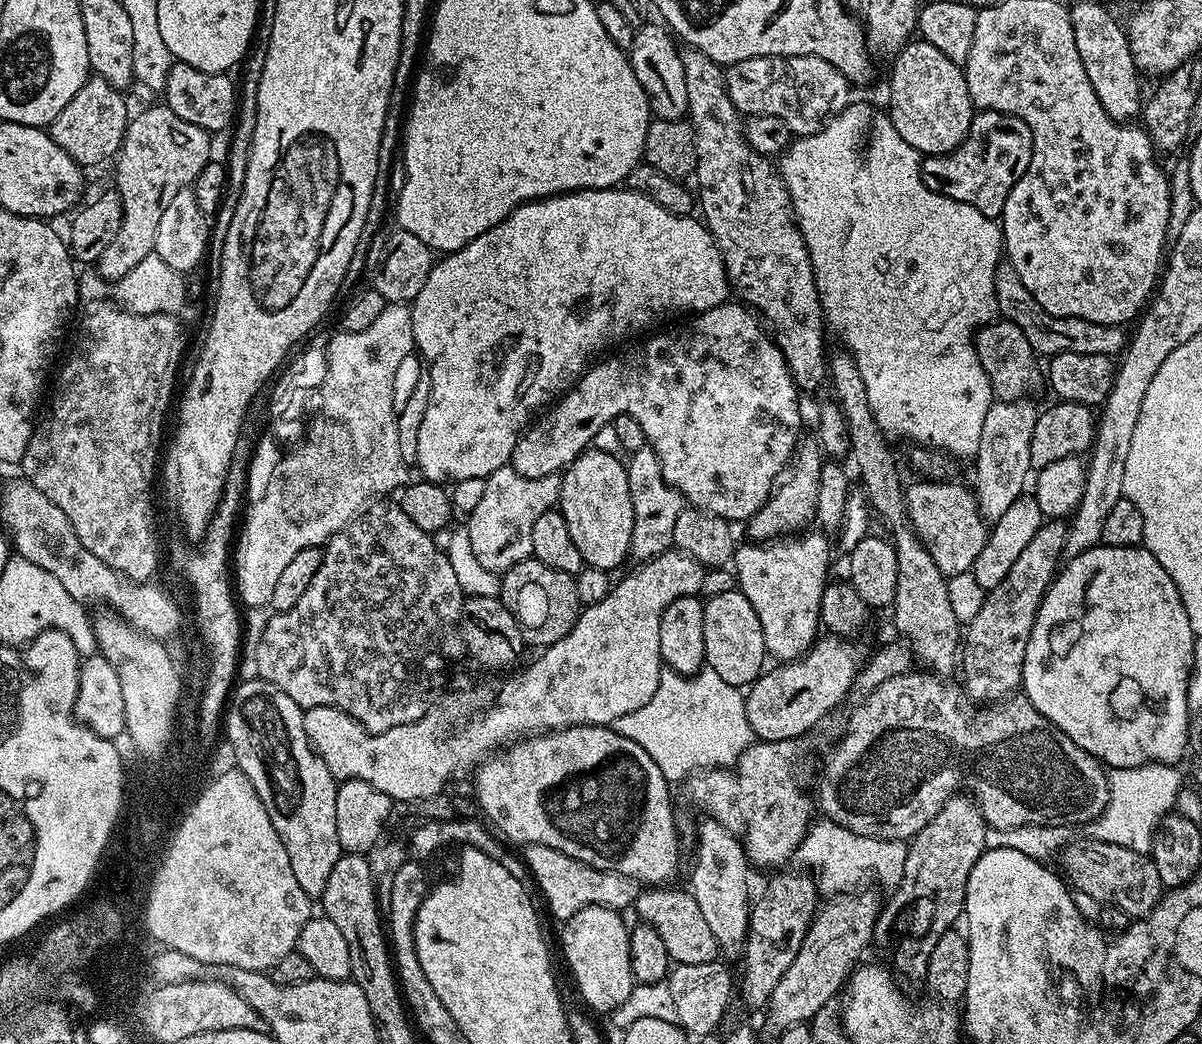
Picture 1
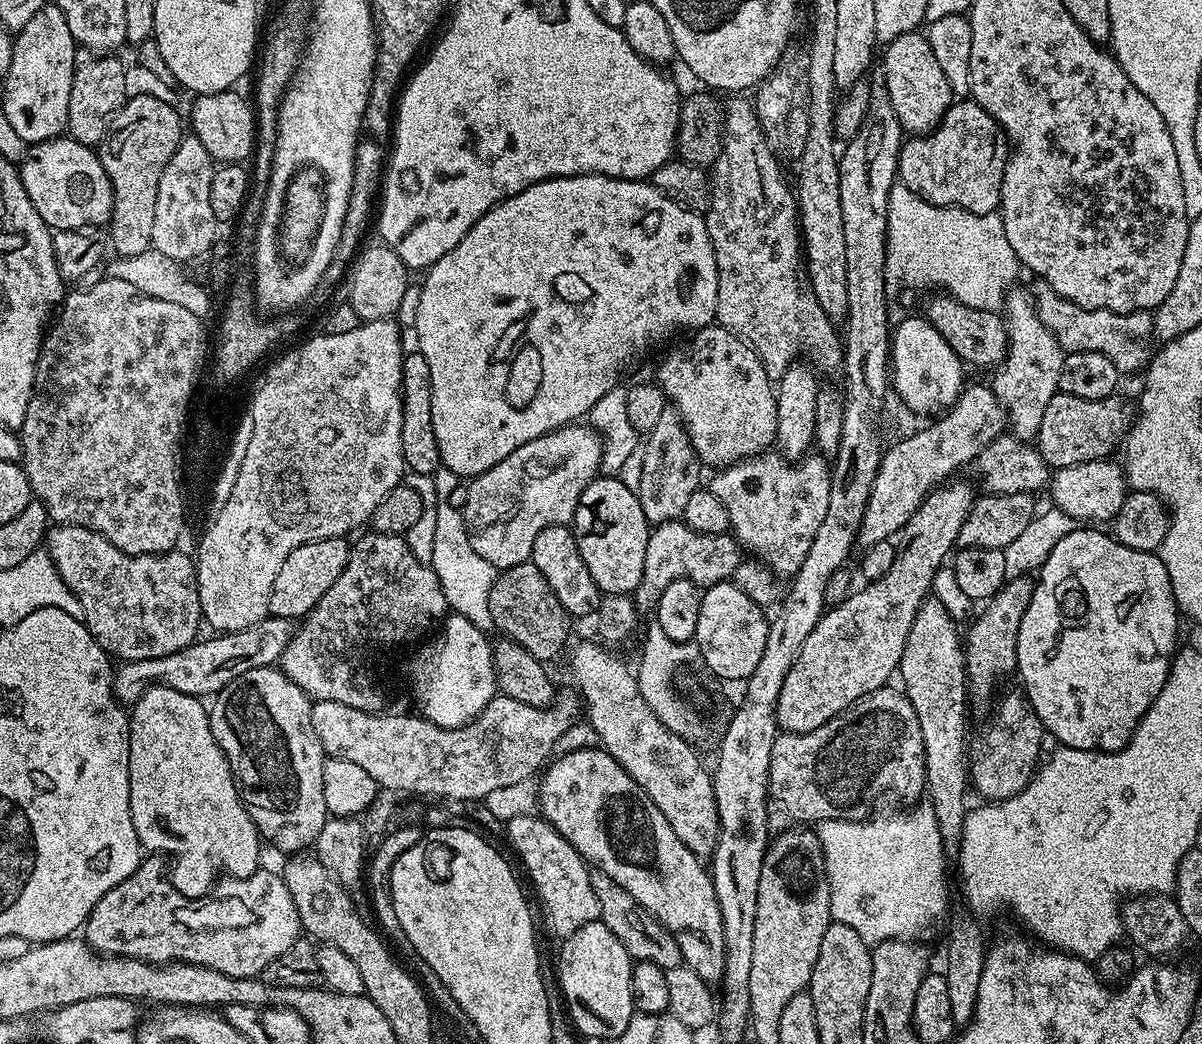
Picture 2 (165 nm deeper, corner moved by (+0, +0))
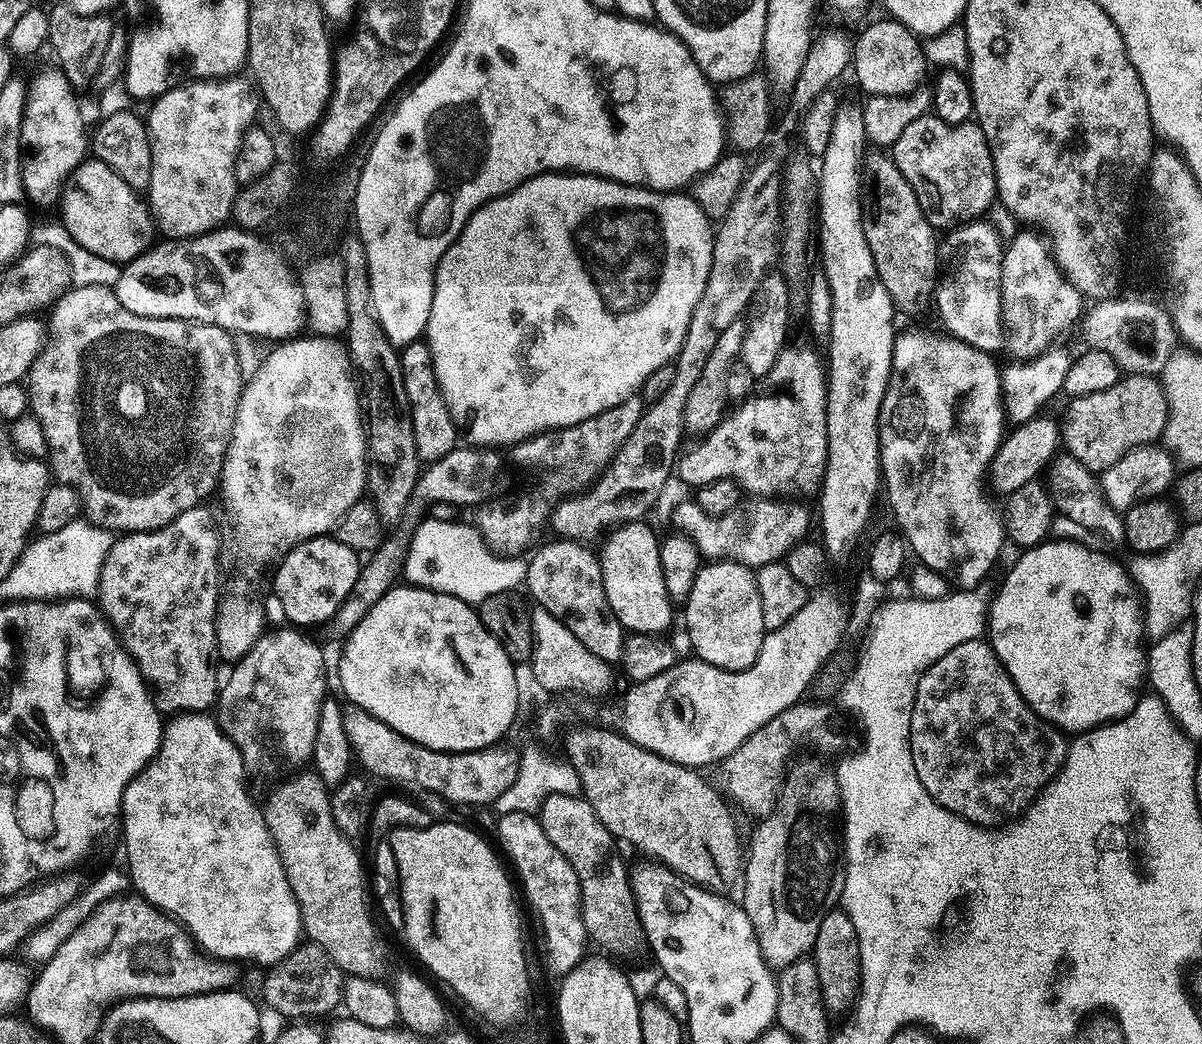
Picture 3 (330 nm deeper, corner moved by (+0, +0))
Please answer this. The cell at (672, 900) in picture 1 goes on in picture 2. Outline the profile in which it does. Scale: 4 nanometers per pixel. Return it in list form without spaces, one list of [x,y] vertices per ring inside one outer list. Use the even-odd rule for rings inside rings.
[[[599,870],[590,871],[590,886],[594,886],[594,894],[598,897],[598,906],[600,907],[600,919],[626,946],[628,955],[633,961],[649,960],[663,968],[681,967],[680,944],[675,935],[669,932],[659,920],[655,920],[641,904],[628,893],[614,878],[610,878],[606,873]]]

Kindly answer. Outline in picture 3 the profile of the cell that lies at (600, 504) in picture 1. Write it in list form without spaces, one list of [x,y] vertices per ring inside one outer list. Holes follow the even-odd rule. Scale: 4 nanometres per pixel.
[[[631,520],[628,524],[612,528],[603,537],[602,543],[604,545],[598,548],[602,586],[606,590],[606,602],[610,602],[610,610],[614,610],[620,625],[629,633],[664,634],[672,624],[674,602],[666,594],[666,582],[662,578],[660,561],[660,540],[655,530],[644,520]]]

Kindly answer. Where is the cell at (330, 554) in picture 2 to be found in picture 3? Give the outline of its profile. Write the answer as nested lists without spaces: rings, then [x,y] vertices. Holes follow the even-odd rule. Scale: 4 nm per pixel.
[[[331,535],[315,536],[294,546],[294,550],[290,550],[275,565],[276,577],[272,580],[276,600],[288,619],[285,621],[304,630],[308,630],[311,624],[325,625],[351,593],[361,565],[361,557],[350,550],[350,546],[338,542]]]

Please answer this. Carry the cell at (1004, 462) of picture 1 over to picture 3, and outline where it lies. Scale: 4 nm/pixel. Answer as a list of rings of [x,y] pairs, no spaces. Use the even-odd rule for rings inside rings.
[[[1017,231],[1007,241],[1000,263],[1000,318],[1004,326],[1003,347],[1013,361],[1034,360],[1052,348],[1059,341],[1056,339],[1081,319],[1080,303],[1080,291],[1061,275],[1049,245],[1035,231]]]

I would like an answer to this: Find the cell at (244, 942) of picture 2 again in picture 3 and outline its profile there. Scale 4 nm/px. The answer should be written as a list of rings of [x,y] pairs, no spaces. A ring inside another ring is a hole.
[[[121,894],[104,900],[92,912],[90,918],[58,946],[53,958],[39,969],[32,988],[25,1000],[27,1017],[38,1026],[44,1024],[92,1024],[98,1026],[105,1012],[122,1000],[138,1000],[146,997],[178,998],[201,996],[207,992],[223,992],[231,989],[240,972],[235,963],[213,962],[188,935],[187,928],[173,920],[166,912],[155,908],[139,894]]]

